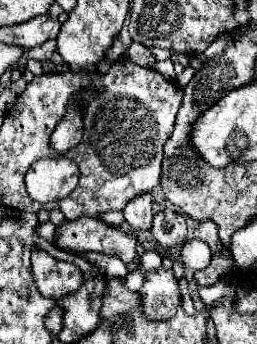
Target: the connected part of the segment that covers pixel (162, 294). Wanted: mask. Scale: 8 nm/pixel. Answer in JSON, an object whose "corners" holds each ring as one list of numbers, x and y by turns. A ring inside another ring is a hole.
{"corners":[[167,269,149,271,139,295,143,299,145,317,149,317,153,321,173,317,177,311,177,305,181,301,181,291,177,287,177,279,175,279,173,271,167,271]]}

